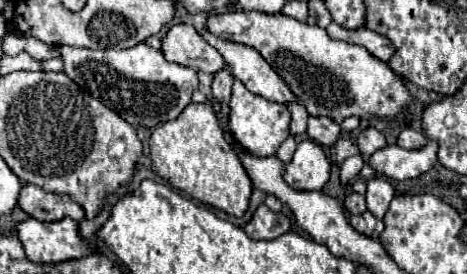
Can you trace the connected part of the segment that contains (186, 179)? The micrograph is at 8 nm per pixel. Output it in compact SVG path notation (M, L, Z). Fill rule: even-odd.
M189 104L179 118L161 124L151 134L151 162L153 170L165 178L173 188L187 192L191 198L241 218L251 200L253 182L245 172L239 154L225 140L225 132L207 104Z

